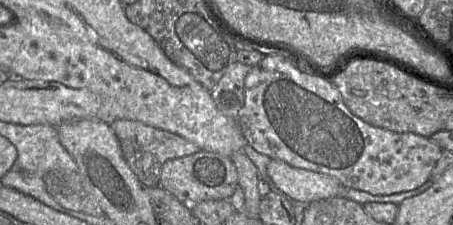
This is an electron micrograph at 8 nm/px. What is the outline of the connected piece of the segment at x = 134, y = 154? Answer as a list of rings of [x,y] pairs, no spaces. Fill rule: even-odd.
[[[121,119],[111,123],[110,127],[120,143],[128,166],[144,187],[159,186],[161,169],[166,161],[192,155],[201,150],[197,145],[179,135],[142,122]]]

